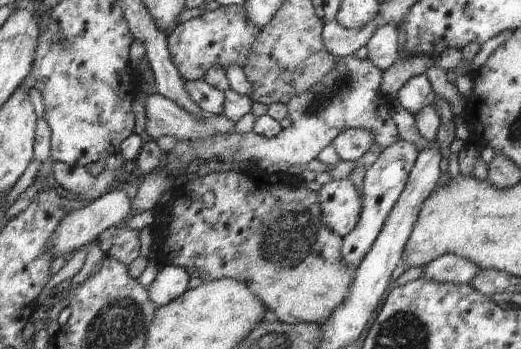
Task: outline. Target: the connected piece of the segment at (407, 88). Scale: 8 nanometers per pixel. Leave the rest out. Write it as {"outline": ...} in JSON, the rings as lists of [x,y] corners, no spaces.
{"outline":[[[421,74],[406,81],[397,92],[399,103],[415,117],[425,106],[431,106],[435,92],[428,77]]]}

